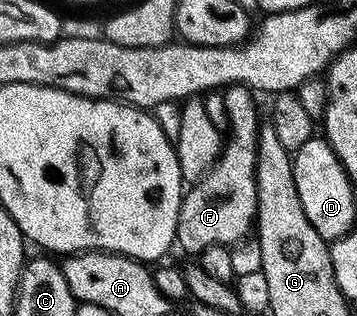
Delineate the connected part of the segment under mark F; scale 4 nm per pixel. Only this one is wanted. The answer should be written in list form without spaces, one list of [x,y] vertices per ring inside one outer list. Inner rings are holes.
[[[226,86],[223,87],[222,95],[224,94],[224,102],[222,98],[222,114],[226,119],[228,117],[228,130],[226,128],[226,141],[223,143],[223,150],[218,155],[216,162],[213,166],[206,171],[204,175],[198,179],[197,182],[191,183],[184,191],[184,199],[180,205],[180,211],[178,212],[178,228],[176,229],[175,245],[181,246],[182,249],[188,253],[188,256],[198,256],[206,248],[211,246],[226,246],[229,248],[235,247],[235,242],[240,242],[244,237],[253,233],[256,224],[256,141],[260,135],[260,128],[262,125],[262,119],[260,114],[256,111],[256,98],[257,95],[253,91],[249,90],[246,86]]]

